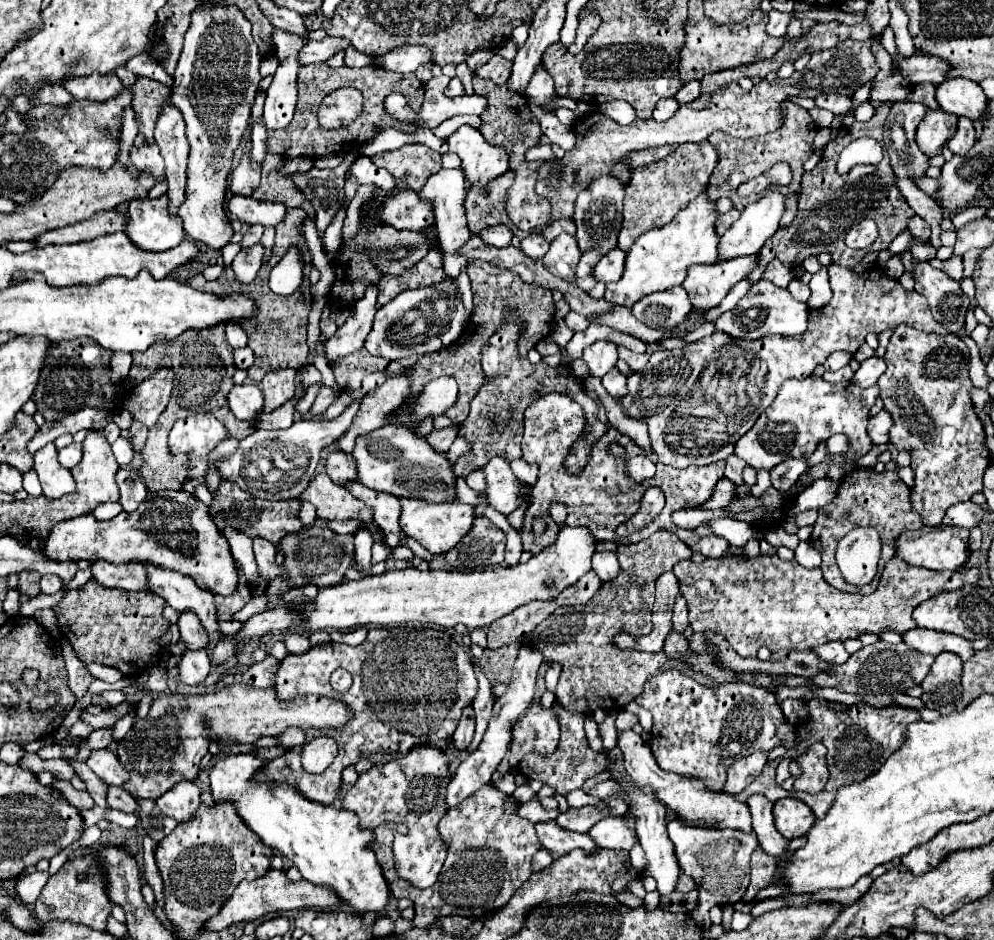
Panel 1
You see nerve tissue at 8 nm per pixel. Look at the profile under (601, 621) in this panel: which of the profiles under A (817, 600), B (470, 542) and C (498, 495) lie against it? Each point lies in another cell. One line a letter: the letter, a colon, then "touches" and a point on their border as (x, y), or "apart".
A: touches (678, 562)
B: apart
C: apart

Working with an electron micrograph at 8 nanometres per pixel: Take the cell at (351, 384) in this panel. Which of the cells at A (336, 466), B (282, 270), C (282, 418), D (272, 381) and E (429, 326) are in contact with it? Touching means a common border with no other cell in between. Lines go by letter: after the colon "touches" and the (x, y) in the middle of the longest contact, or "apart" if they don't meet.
A: apart
B: apart
C: apart
D: apart
E: touches (376, 355)

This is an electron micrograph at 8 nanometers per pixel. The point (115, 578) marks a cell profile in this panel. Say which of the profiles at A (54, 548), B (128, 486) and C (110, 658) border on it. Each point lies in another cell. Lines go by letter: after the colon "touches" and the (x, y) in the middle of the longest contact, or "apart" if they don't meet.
A: touches (117, 563)
B: apart
C: touches (117, 587)

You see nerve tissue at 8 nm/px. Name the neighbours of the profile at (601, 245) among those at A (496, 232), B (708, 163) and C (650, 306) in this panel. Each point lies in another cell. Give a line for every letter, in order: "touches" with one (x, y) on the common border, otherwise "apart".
A: apart
B: touches (622, 216)
C: apart

